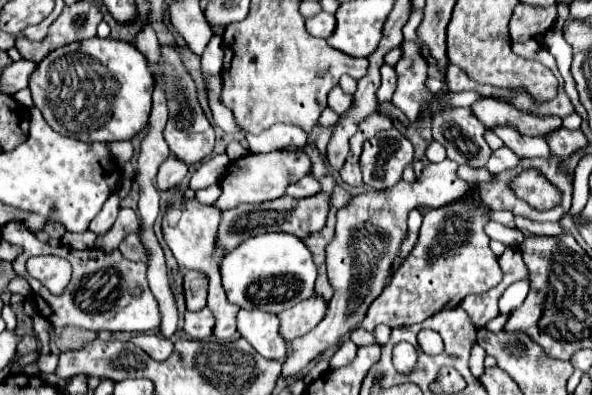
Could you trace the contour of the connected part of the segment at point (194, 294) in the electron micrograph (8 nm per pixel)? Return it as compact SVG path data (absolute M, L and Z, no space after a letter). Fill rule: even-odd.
M199 271L185 273L185 301L189 311L199 311L207 303L207 277Z

